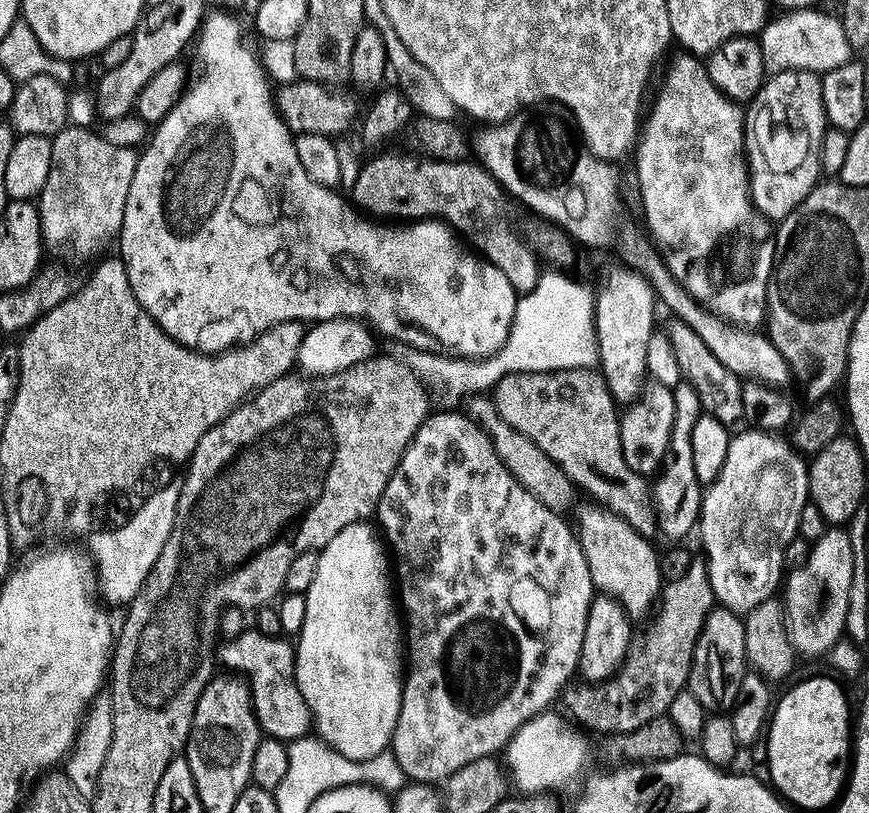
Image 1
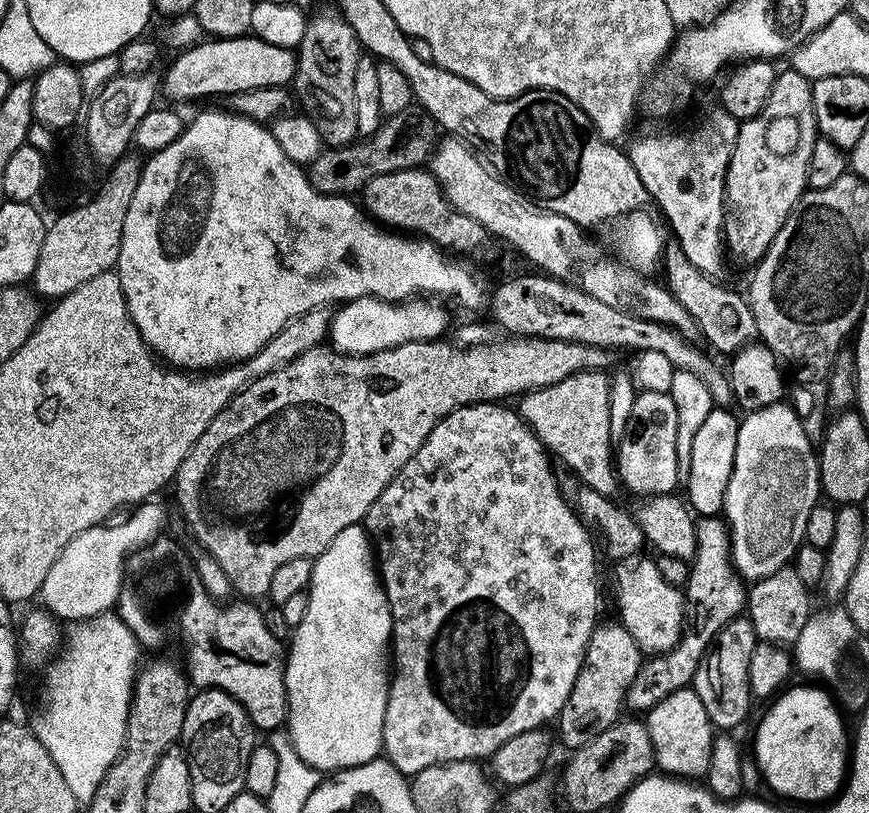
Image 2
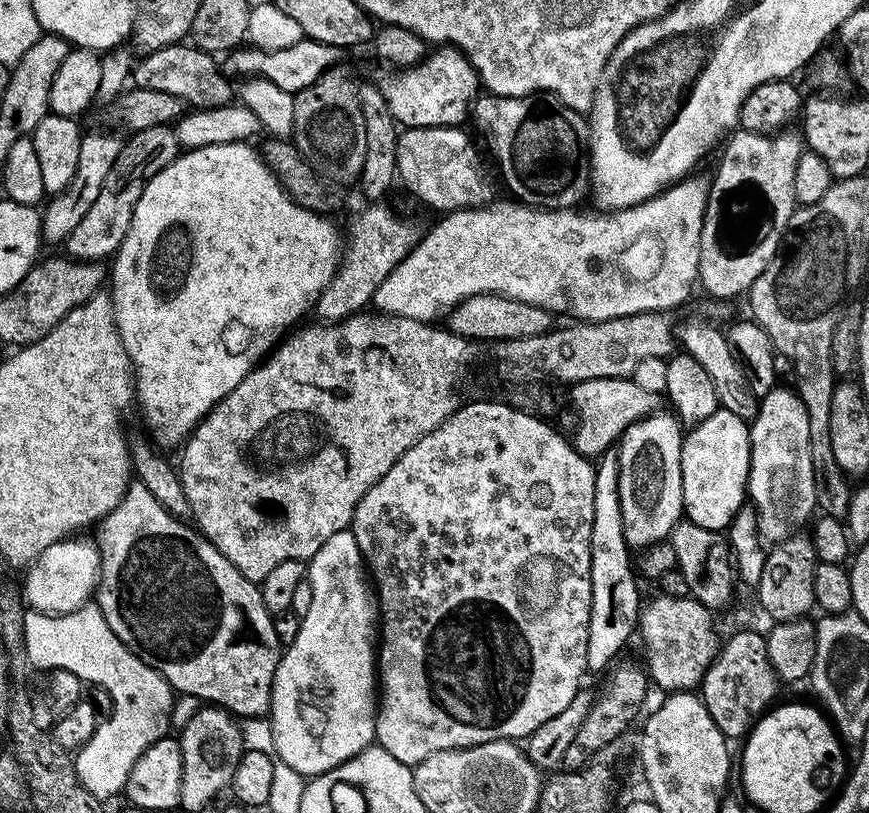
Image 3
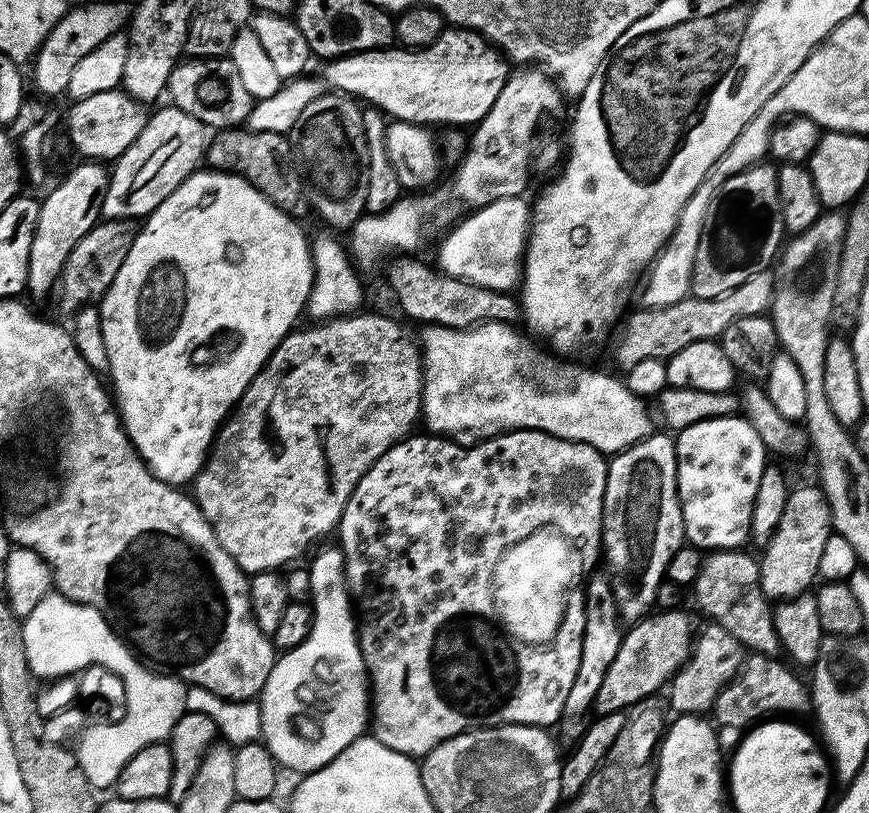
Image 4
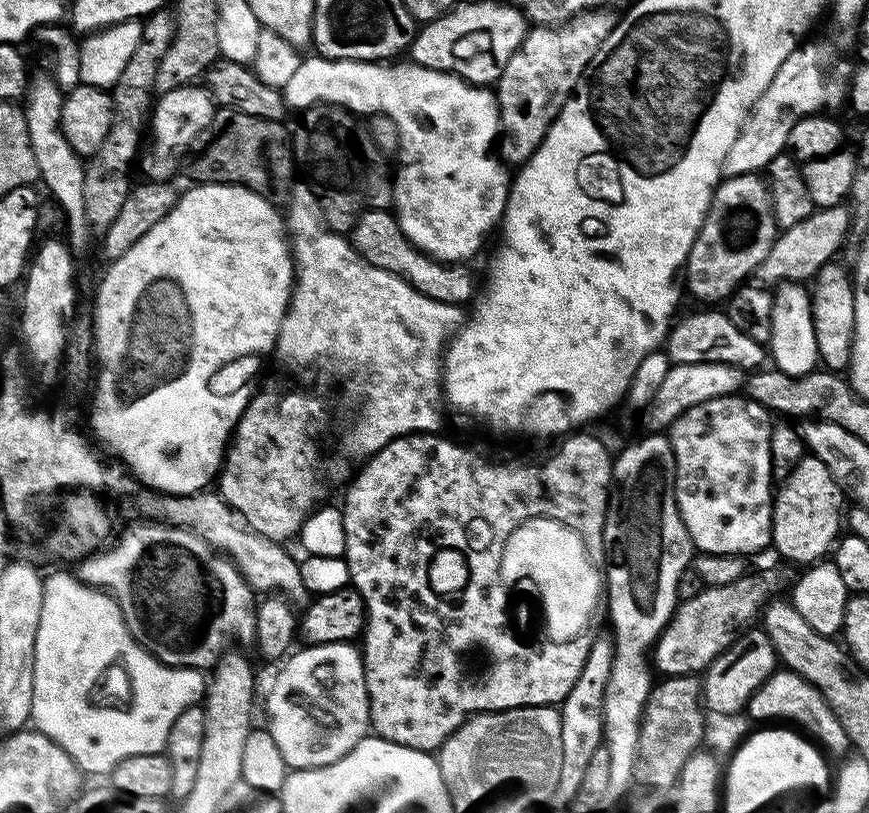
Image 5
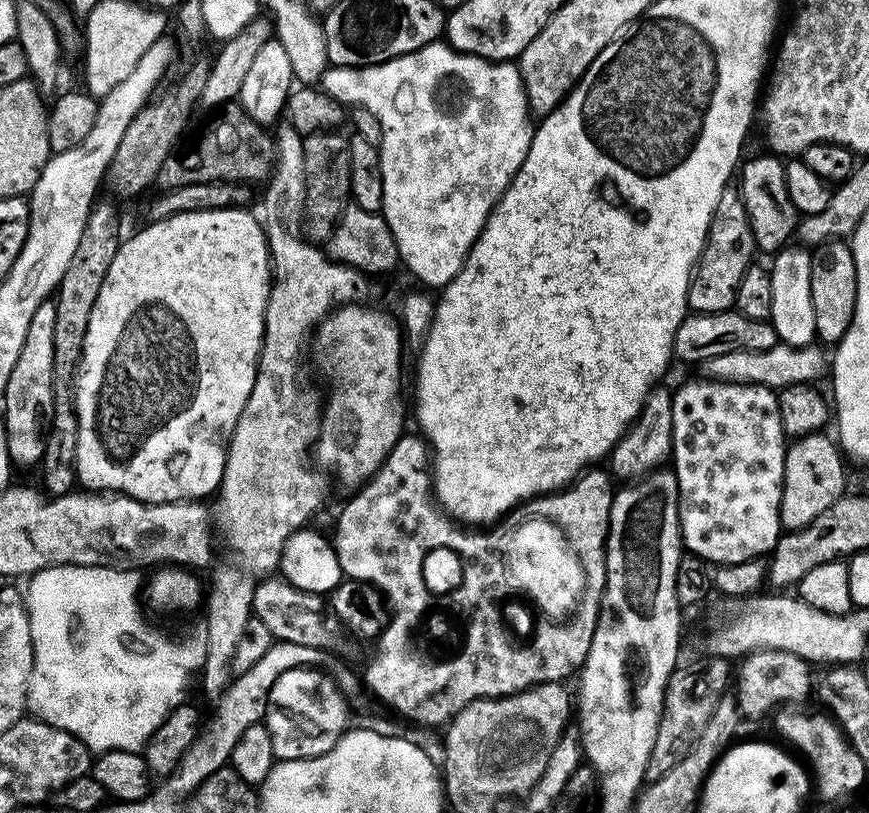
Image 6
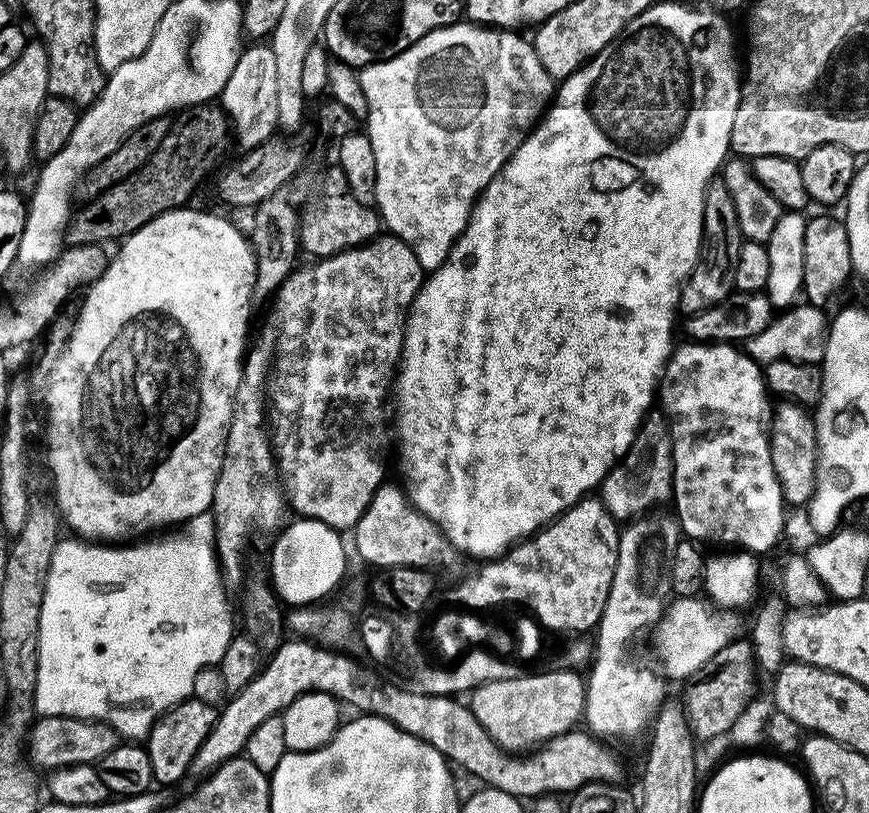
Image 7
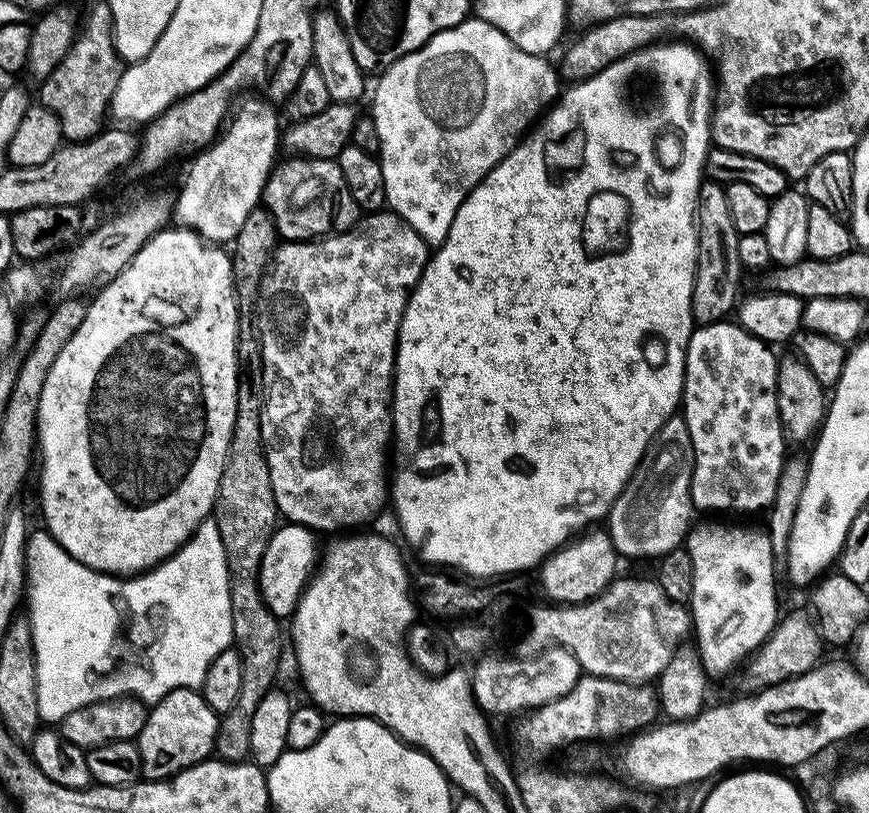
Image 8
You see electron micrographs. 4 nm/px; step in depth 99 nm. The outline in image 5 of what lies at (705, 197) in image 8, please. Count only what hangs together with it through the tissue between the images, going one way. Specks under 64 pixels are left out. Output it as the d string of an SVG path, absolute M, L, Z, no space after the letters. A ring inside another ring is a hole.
M748 172L721 179L682 272L683 279L688 279L687 295L689 292L696 300L727 301L770 254L777 235L765 177Z

